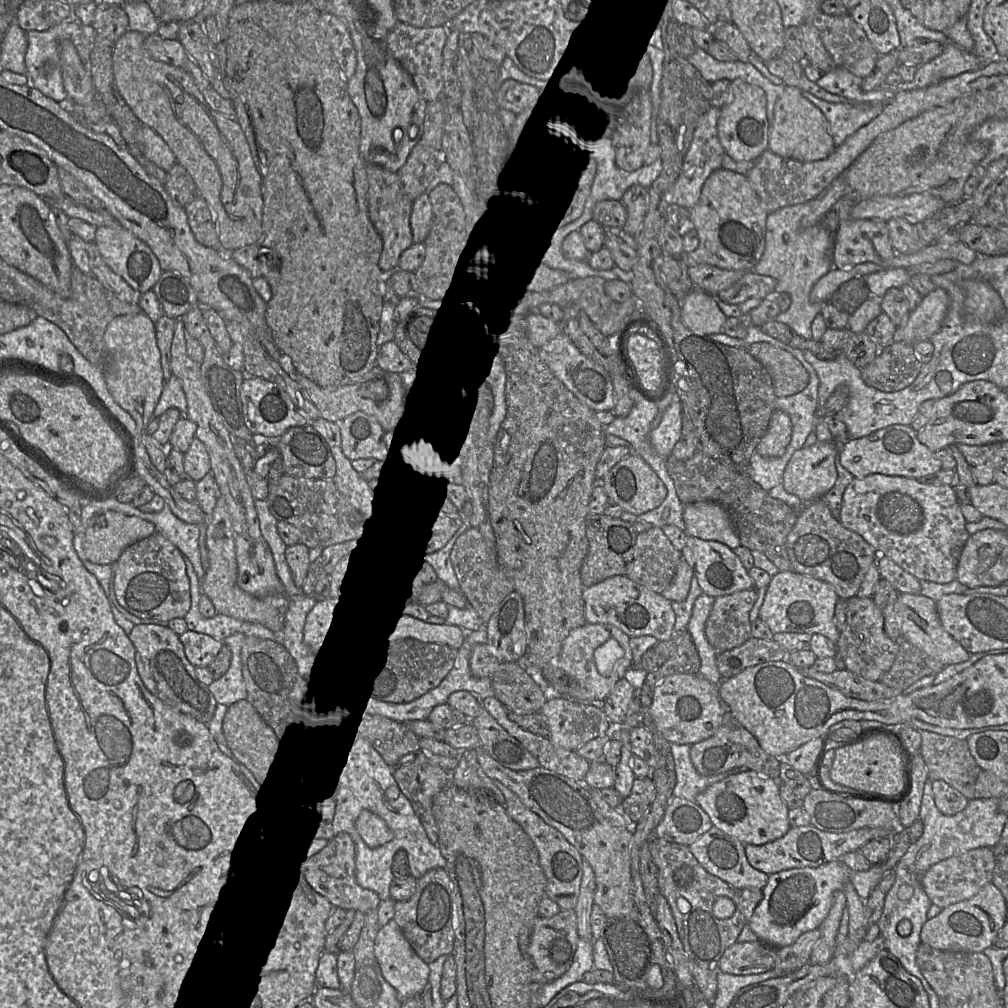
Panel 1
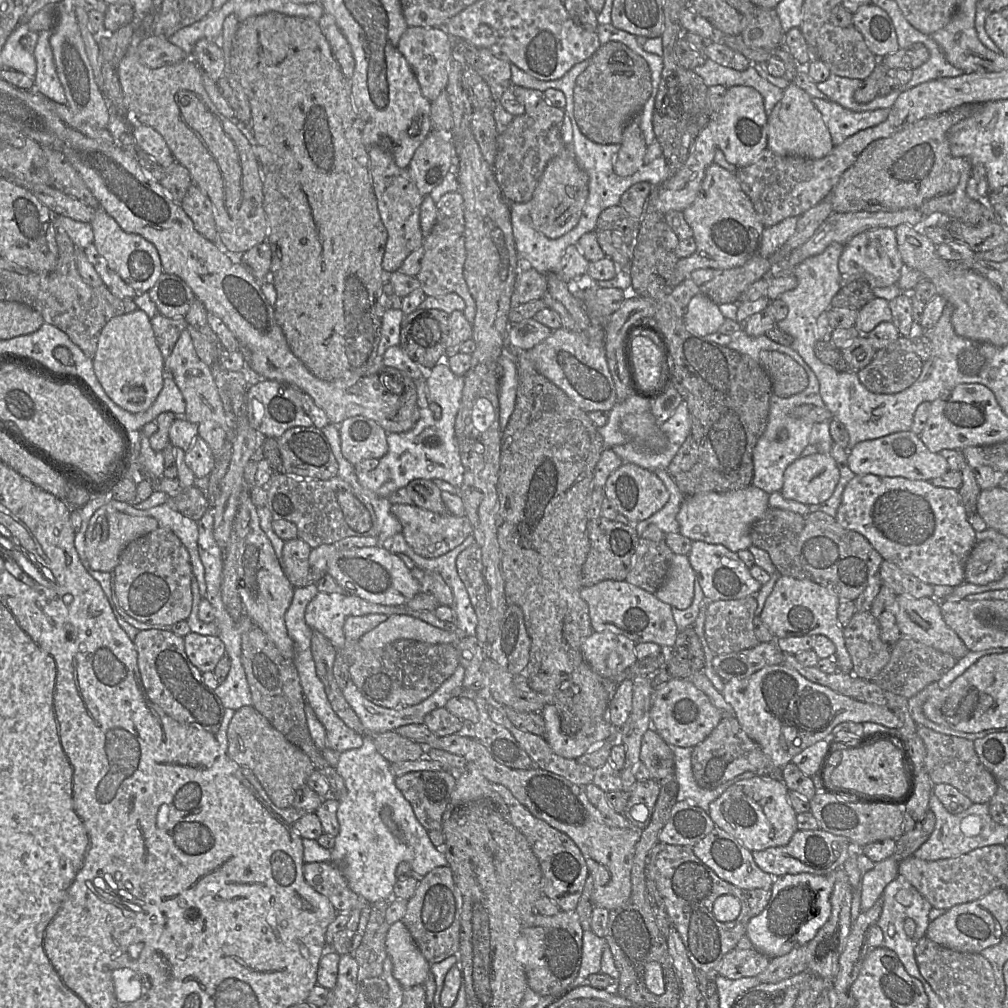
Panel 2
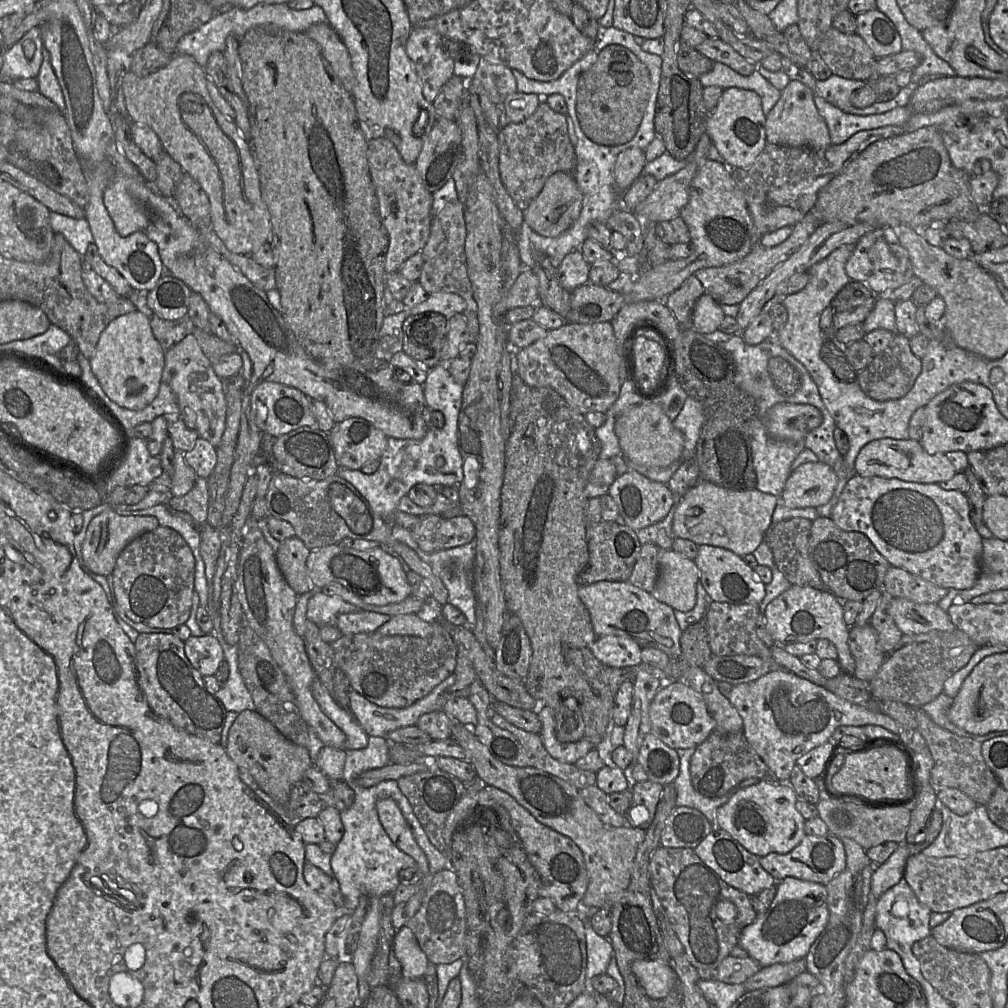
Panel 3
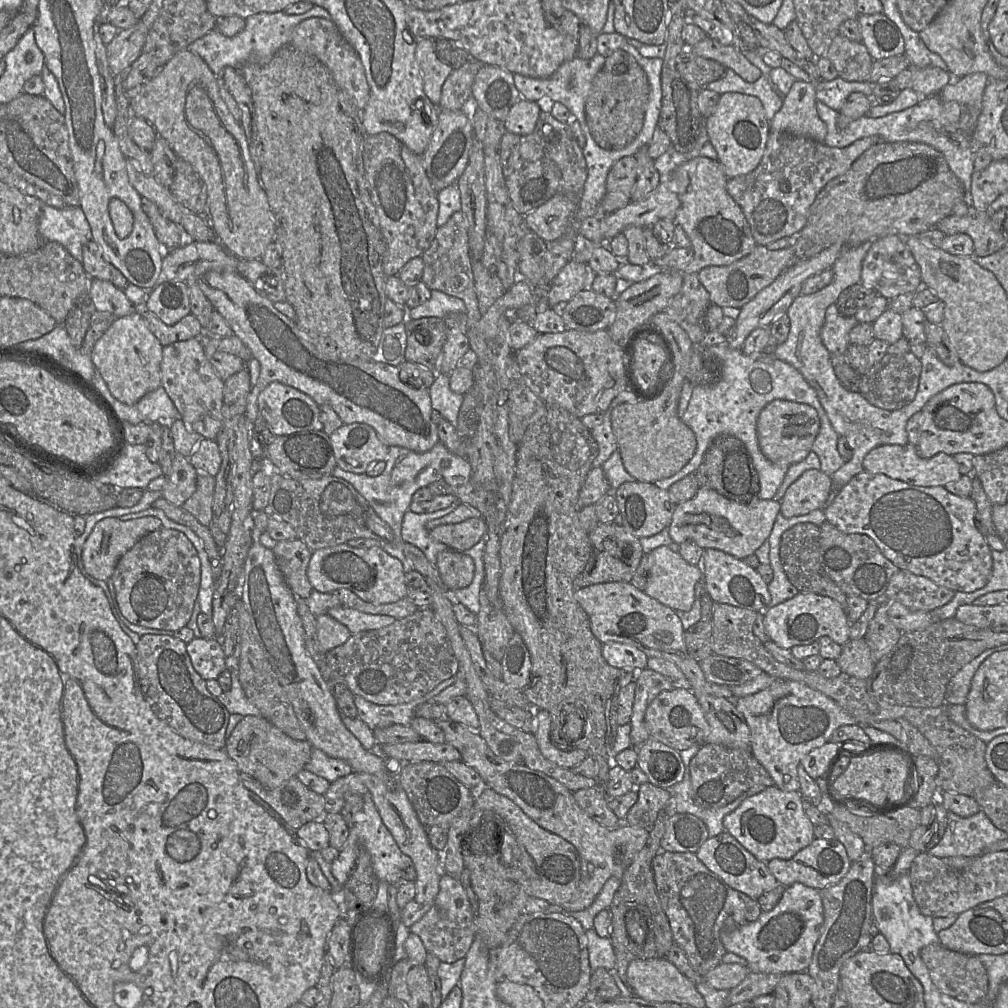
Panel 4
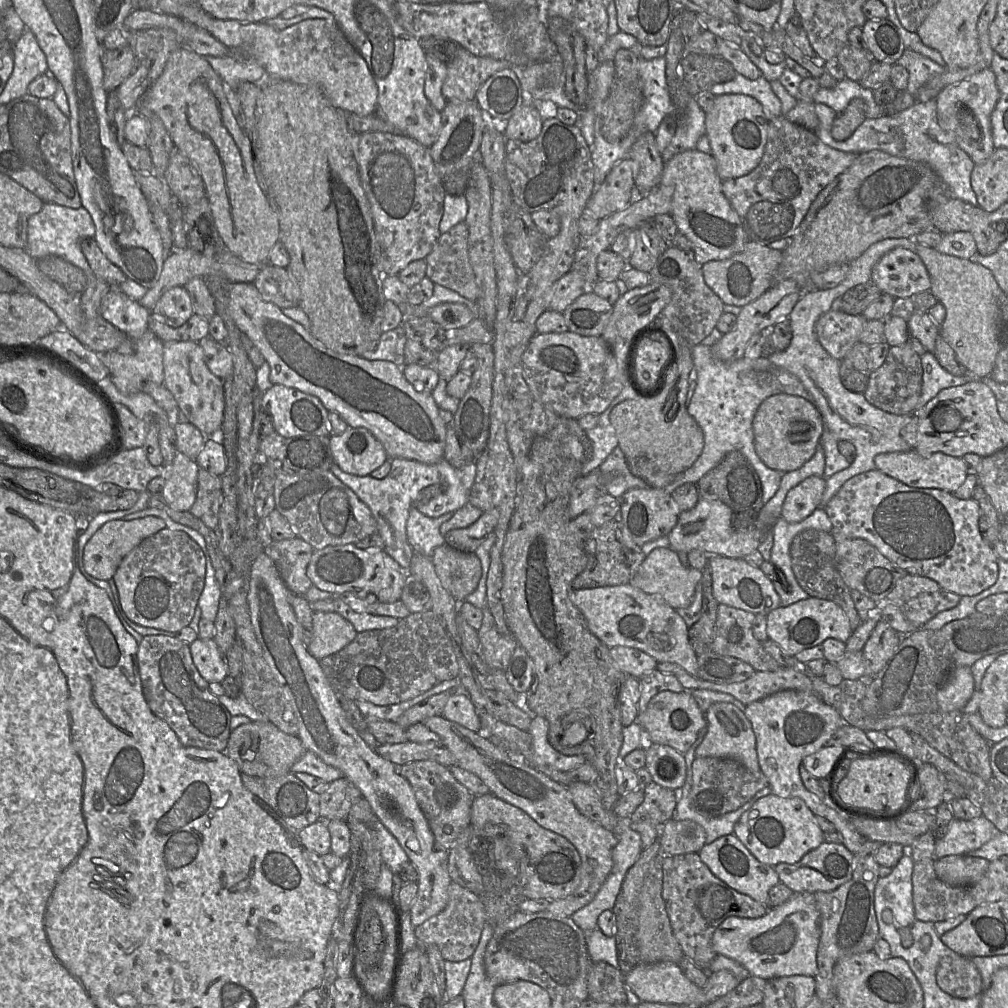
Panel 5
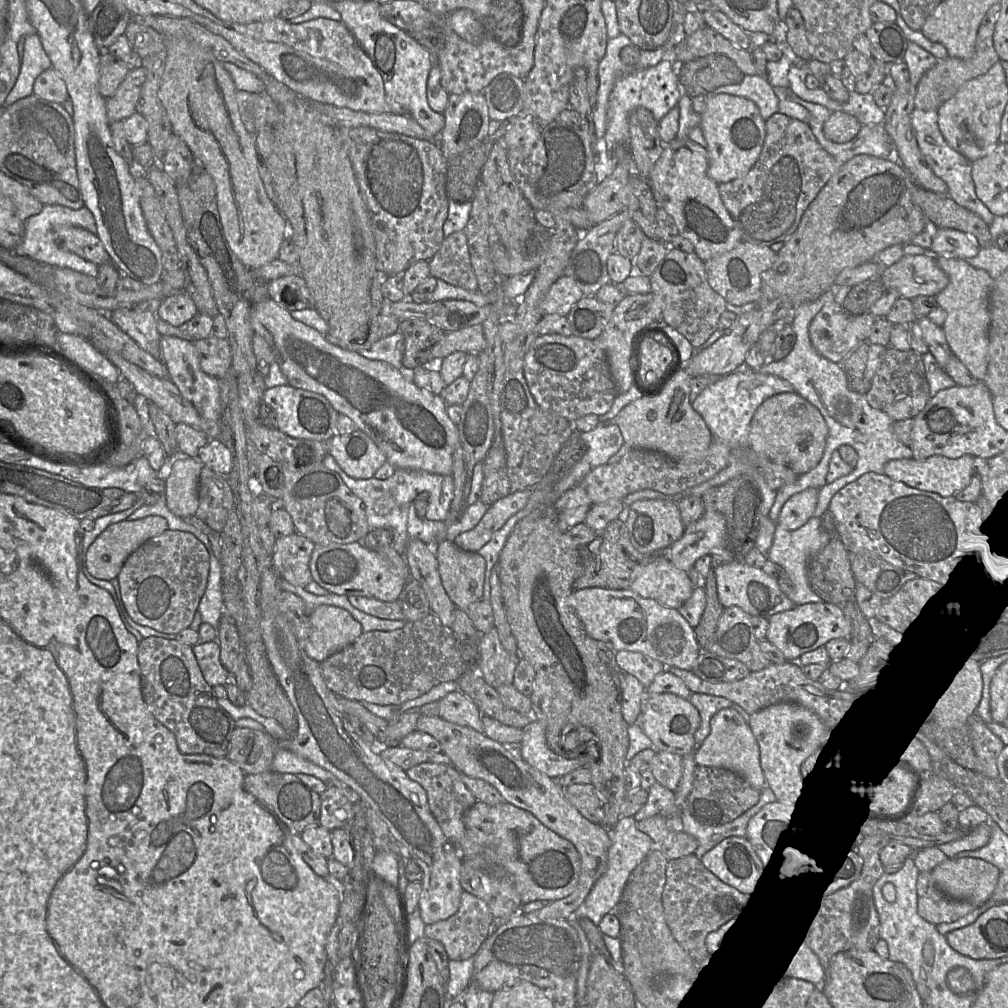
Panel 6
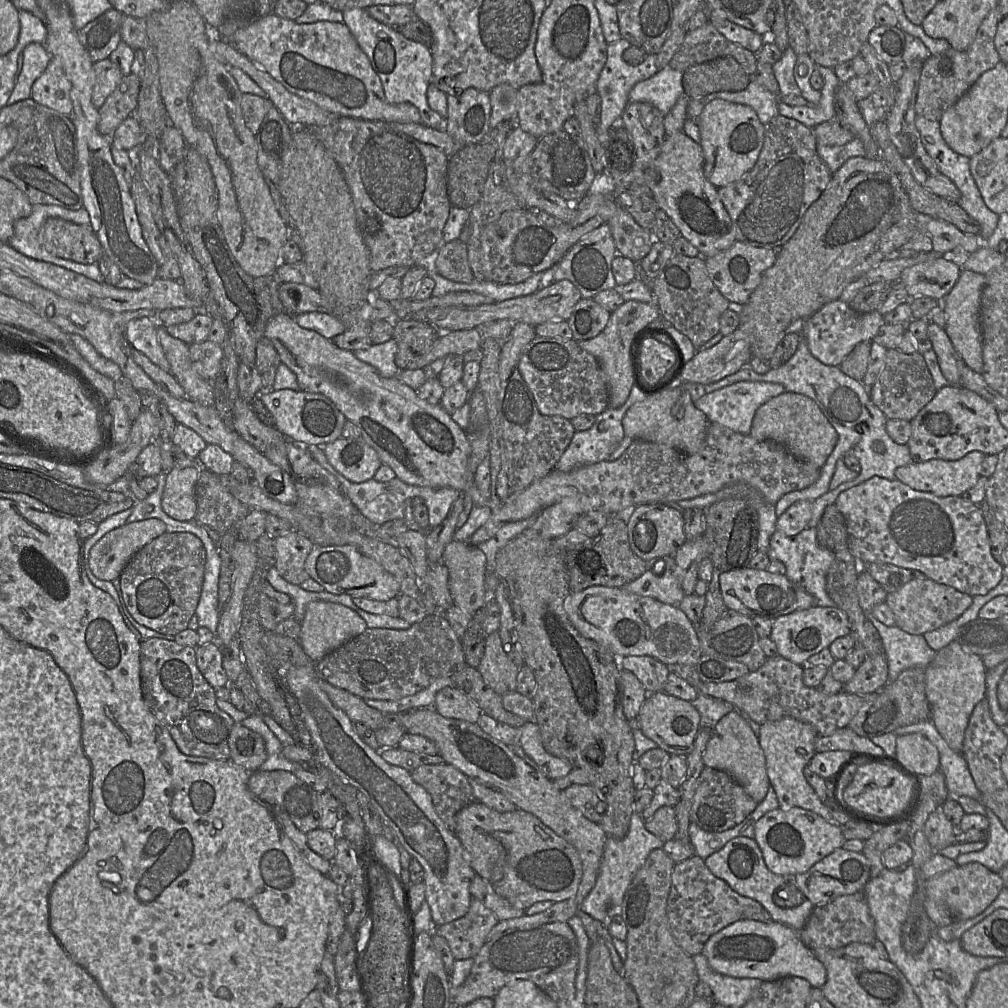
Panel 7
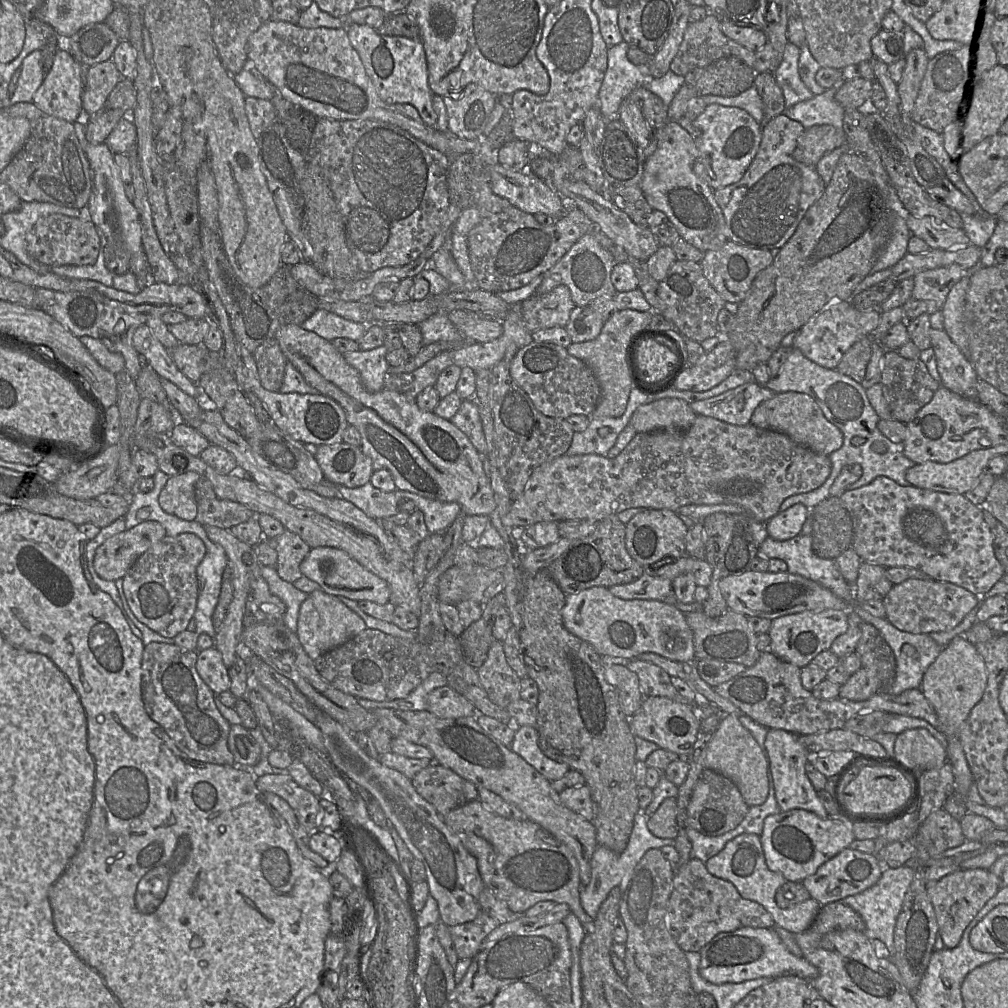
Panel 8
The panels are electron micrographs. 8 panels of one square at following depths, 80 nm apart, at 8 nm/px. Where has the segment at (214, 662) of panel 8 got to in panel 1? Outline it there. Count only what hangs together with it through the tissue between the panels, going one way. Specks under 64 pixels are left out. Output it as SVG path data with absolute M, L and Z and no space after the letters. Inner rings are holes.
M189 629L179 635L179 640L184 646L187 659L194 667L208 667L223 646L223 641Z

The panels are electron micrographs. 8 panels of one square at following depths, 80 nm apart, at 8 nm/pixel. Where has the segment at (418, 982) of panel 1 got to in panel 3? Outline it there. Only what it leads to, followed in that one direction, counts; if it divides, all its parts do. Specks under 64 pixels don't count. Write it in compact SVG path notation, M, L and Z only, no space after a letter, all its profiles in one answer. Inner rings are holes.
M407 926L398 929L393 938L393 952L401 964L401 975L406 978L423 978L429 960Z

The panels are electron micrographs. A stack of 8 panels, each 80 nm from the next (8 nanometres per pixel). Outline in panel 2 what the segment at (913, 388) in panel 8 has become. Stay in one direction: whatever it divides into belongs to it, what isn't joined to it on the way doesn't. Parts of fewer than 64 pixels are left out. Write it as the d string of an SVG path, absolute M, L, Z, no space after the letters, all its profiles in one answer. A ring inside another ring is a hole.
M900 336L887 347L876 351L870 364L857 371L857 376L865 388L873 393L896 394L910 387L918 379L922 366L923 361L913 350L911 339Z

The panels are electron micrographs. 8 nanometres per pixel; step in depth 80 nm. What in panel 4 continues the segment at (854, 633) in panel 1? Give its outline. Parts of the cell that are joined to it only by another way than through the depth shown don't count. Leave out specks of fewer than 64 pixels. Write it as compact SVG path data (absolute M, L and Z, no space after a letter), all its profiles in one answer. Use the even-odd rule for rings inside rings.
M864 638L850 639L842 648L836 660L841 671L863 680L867 680L875 667L870 648Z

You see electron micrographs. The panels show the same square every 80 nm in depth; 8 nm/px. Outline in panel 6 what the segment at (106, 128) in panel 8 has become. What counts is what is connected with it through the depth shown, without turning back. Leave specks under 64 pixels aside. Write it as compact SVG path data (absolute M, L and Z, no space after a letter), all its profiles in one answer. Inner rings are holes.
M132 66L113 96L106 99L109 126L137 112L137 103L144 82L145 70L141 66Z

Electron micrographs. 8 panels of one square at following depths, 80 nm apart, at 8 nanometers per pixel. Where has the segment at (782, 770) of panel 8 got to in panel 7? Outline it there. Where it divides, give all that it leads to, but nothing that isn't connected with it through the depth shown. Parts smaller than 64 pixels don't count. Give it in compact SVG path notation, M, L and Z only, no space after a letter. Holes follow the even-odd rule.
M784 717L762 724L758 741L765 754L767 775L775 790L780 807L782 809L800 807L820 815L831 824L839 824L804 776L804 768L808 766L816 753L817 737L817 731L810 724L793 717Z

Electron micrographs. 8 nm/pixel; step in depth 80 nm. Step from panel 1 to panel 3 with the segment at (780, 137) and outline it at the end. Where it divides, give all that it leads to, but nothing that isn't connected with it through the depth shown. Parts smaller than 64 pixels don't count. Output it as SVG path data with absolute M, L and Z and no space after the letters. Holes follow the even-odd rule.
M791 80L781 91L781 96L766 116L765 132L768 143L791 147L826 149L831 145L828 126L818 113L814 92L805 84Z

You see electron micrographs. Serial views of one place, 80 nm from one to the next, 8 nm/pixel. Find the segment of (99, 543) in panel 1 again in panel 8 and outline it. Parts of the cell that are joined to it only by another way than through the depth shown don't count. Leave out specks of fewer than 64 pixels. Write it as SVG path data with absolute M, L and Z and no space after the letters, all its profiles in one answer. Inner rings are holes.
M145 521L115 534L97 548L94 569L103 580L122 579L135 561L165 536L164 527L156 521Z

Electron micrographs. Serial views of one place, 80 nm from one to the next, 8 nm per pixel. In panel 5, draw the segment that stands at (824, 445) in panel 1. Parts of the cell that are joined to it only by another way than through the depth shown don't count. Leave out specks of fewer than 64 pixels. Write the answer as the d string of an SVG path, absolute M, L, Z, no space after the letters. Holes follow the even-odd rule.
M810 476L793 487L786 495L781 516L789 523L798 523L820 507L826 488L824 476Z

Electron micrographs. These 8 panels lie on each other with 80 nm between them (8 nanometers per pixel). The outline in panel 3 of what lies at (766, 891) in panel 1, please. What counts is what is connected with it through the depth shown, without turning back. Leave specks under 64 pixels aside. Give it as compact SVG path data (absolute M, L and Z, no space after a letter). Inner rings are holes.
M899 844L897 850L872 874L871 890L862 926L875 926L877 900L903 878L906 862L910 857L907 844ZM787 877L777 882L776 888L769 909L743 929L738 941L738 945L762 967L805 958L829 920L826 885Z

